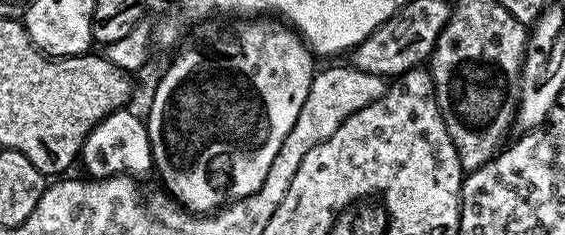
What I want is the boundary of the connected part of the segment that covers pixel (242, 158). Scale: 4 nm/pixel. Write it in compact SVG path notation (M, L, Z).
M234 19L231 25L207 24L202 34L195 39L194 45L190 45L170 66L166 74L158 81L154 89L154 98L150 101L150 114L145 114L146 130L154 156L154 169L162 180L162 185L167 189L169 196L181 208L195 215L209 215L227 205L232 201L239 201L256 191L268 179L268 171L280 151L280 147L288 138L288 133L296 123L296 117L300 113L300 107L304 107L304 99L308 96L316 72L315 54L311 53L306 42L290 28L289 25L278 19Z

